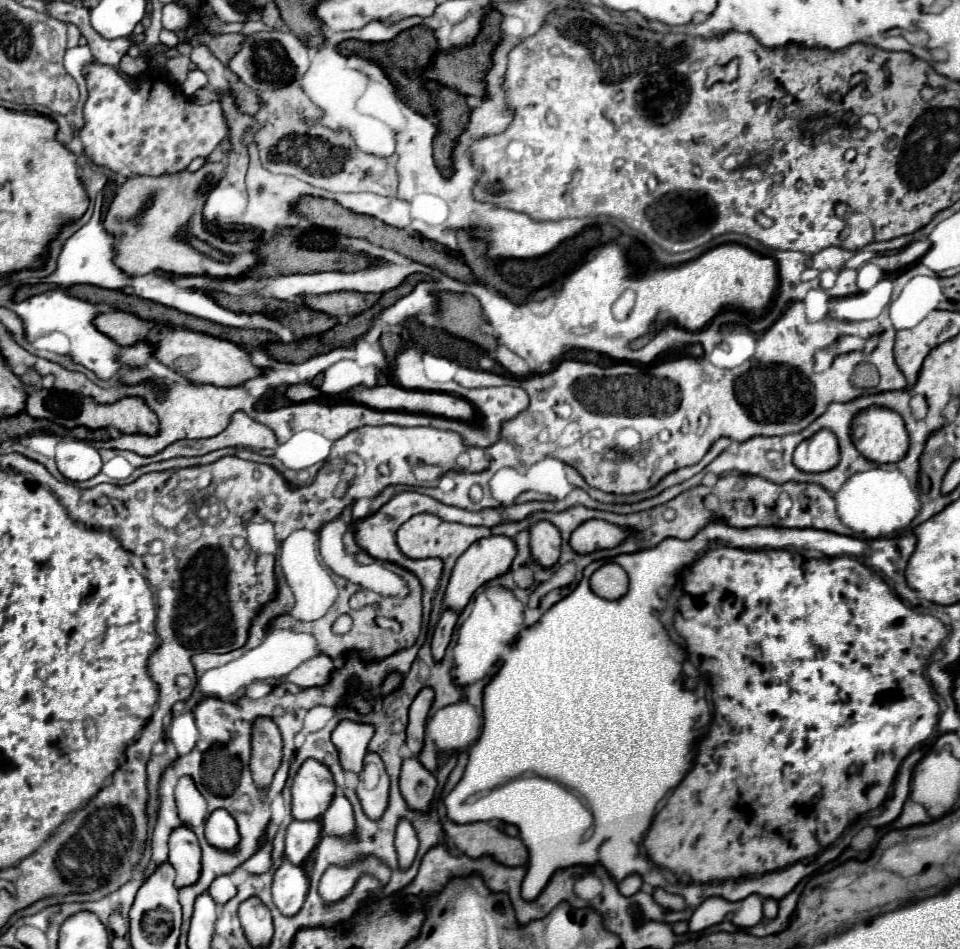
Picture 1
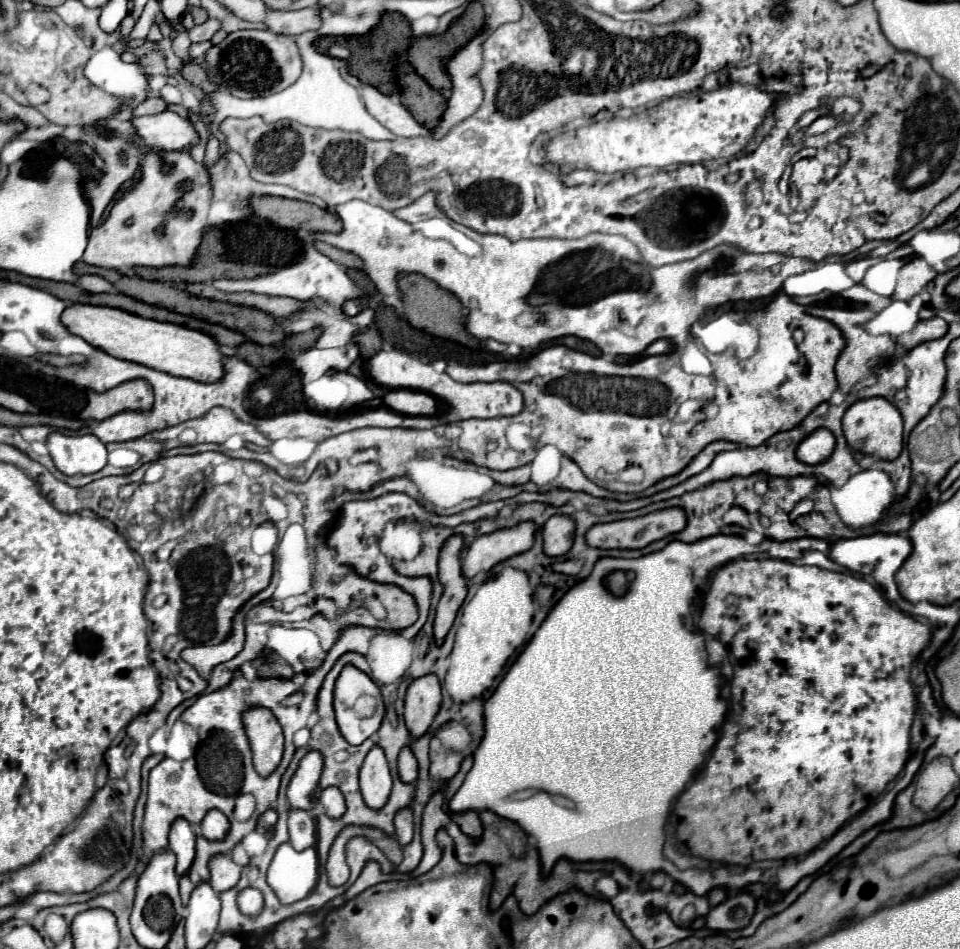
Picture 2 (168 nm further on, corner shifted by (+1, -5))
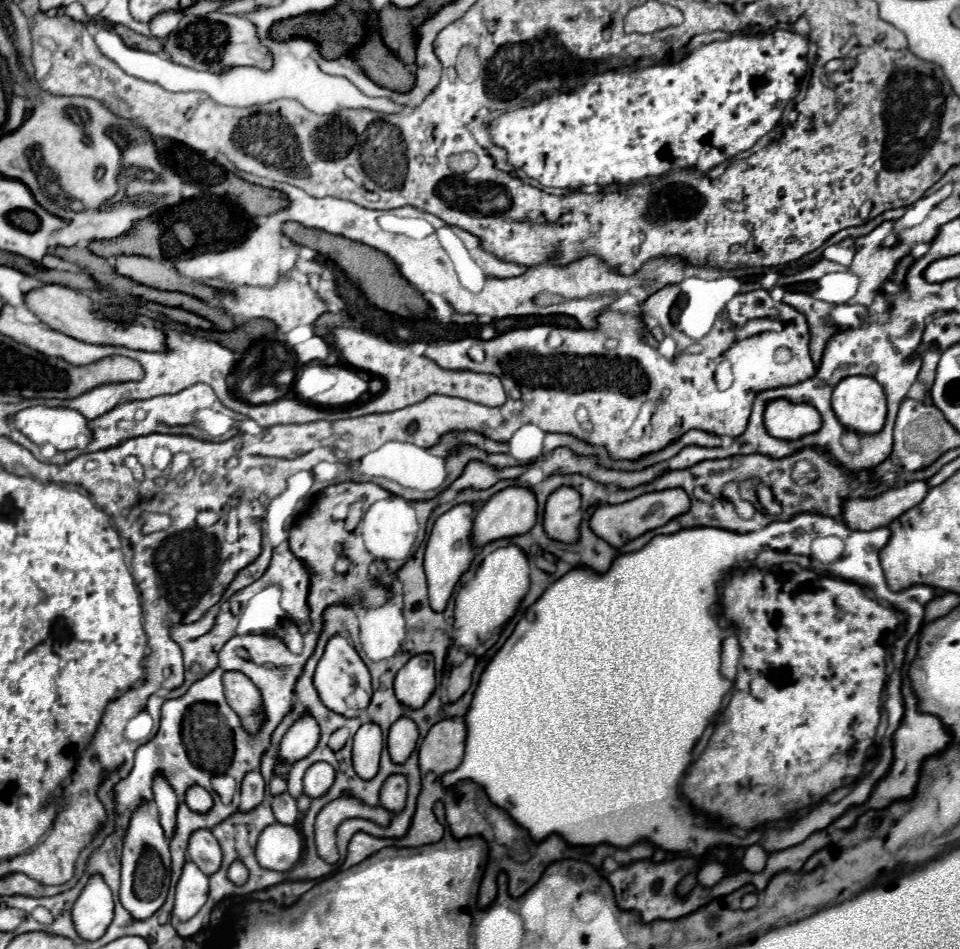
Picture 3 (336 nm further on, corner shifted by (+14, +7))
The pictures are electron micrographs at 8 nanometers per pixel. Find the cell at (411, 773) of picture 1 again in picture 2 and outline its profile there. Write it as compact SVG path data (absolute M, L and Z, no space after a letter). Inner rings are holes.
M405 747L399 753L397 765L399 765L399 777L401 777L401 781L413 785L417 781L417 759L413 757L413 753L411 753L409 747Z

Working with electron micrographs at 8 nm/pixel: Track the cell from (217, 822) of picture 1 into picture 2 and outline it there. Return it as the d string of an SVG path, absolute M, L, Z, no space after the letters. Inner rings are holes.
M213 809L201 821L201 835L209 841L221 841L229 833L229 825L229 819L221 811Z

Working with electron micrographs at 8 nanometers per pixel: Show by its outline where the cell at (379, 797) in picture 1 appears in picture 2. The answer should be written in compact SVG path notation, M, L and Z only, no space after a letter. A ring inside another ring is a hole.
M373 747L359 771L359 787L361 787L361 795L363 801L369 809L377 811L381 809L391 793L391 773L389 773L389 765L385 761L385 753L381 747Z

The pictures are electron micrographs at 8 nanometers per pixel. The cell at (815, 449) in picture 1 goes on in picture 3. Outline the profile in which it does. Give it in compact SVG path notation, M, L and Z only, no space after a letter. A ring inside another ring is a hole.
M772 399L764 409L764 425L772 437L790 441L816 433L822 425L822 417L816 407L808 403Z

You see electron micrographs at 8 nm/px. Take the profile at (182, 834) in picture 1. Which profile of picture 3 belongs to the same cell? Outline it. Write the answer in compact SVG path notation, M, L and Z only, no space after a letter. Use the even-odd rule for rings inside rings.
M156 777L154 785L152 785L152 793L154 793L154 803L158 807L158 813L160 813L160 825L166 833L166 837L170 839L176 829L178 797L176 797L172 785L168 785L168 781L164 781L164 777Z

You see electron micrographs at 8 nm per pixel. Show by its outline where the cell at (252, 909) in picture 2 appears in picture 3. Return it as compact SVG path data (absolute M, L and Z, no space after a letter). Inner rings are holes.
M234 861L228 869L228 879L236 885L242 885L246 879L248 879L248 869L244 867L242 861Z

